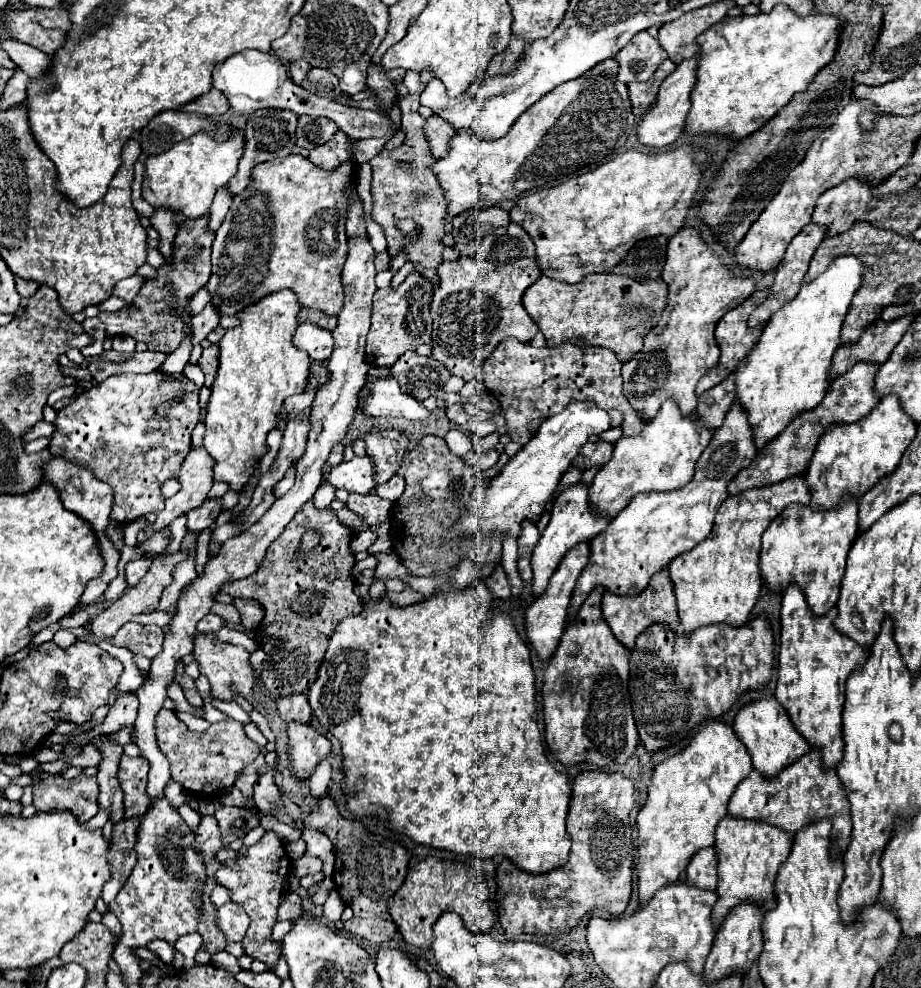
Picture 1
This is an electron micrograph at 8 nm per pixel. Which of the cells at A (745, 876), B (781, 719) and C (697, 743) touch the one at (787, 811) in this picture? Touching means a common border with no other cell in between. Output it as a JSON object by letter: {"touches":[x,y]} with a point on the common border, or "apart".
{"A":{"touches":[761,820]},"B":{"touches":[782,768]},"C":{"touches":[736,788]}}

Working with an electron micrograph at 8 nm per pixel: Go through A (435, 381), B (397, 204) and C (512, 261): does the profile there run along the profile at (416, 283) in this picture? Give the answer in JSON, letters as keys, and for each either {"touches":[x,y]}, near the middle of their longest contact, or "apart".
{"A":{"touches":[400,356]},"B":{"touches":[425,277]},"C":{"touches":[431,316]}}

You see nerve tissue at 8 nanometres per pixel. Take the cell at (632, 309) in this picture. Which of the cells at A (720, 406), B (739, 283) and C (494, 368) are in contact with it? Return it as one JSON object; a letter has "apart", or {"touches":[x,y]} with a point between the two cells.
{"A":"apart","B":{"touches":[656,324]},"C":{"touches":[589,345]}}

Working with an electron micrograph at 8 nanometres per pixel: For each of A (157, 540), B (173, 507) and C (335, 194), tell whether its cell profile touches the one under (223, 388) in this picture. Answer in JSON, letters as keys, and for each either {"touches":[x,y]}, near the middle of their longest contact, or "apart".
{"A":"apart","B":{"touches":[213,458]},"C":{"touches":[271,293]}}

